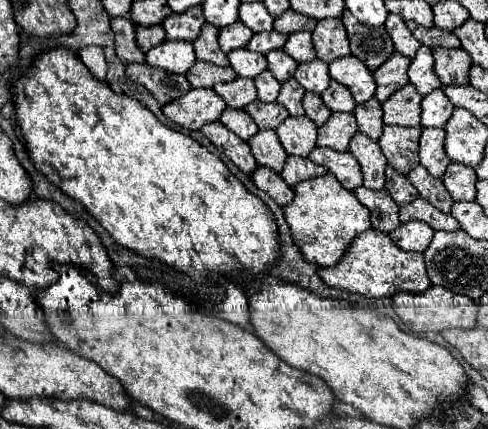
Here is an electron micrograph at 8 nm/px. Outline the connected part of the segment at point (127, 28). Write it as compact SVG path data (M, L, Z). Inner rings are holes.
M117 17L111 21L113 33L115 33L115 51L117 57L125 63L145 63L145 53L135 43L135 29L133 23Z

